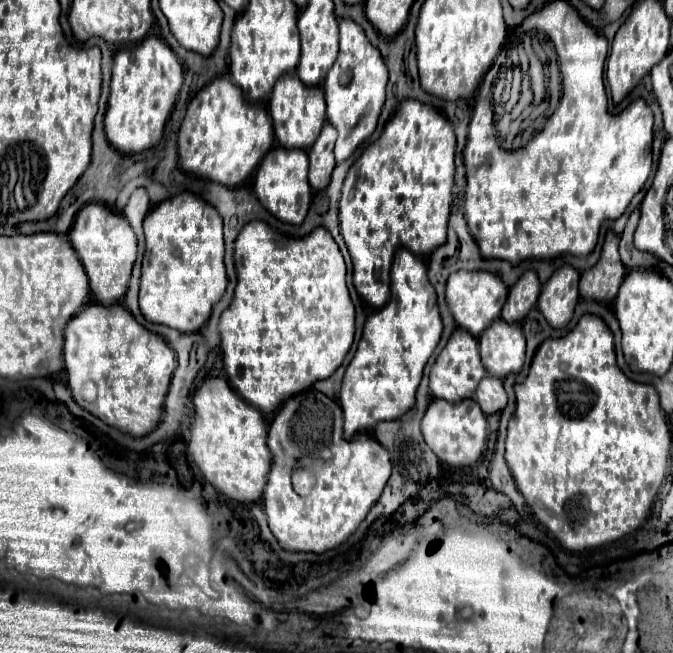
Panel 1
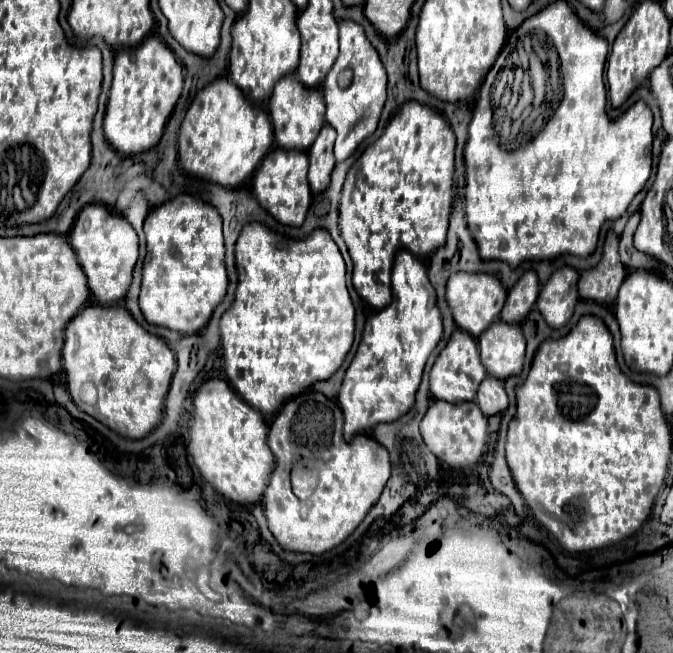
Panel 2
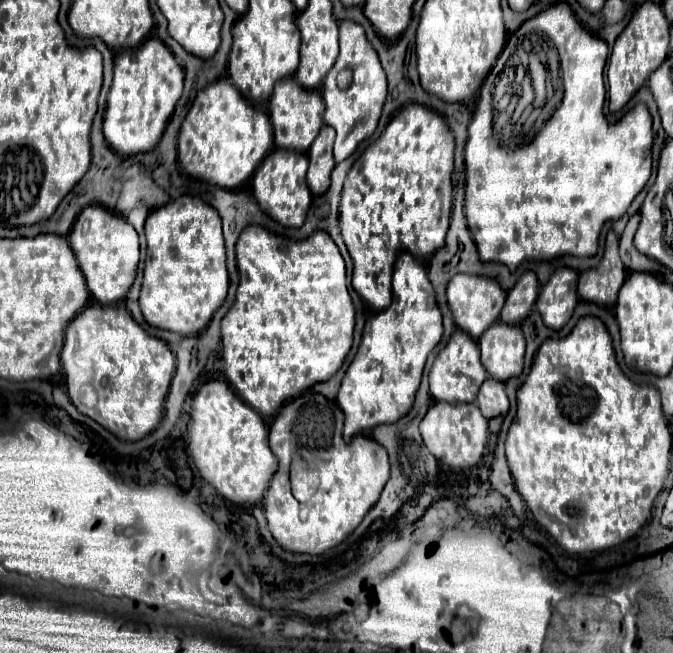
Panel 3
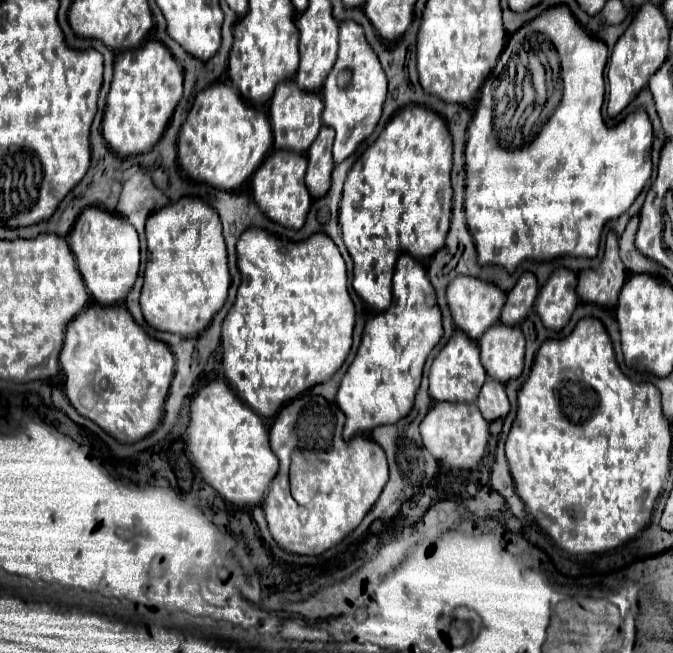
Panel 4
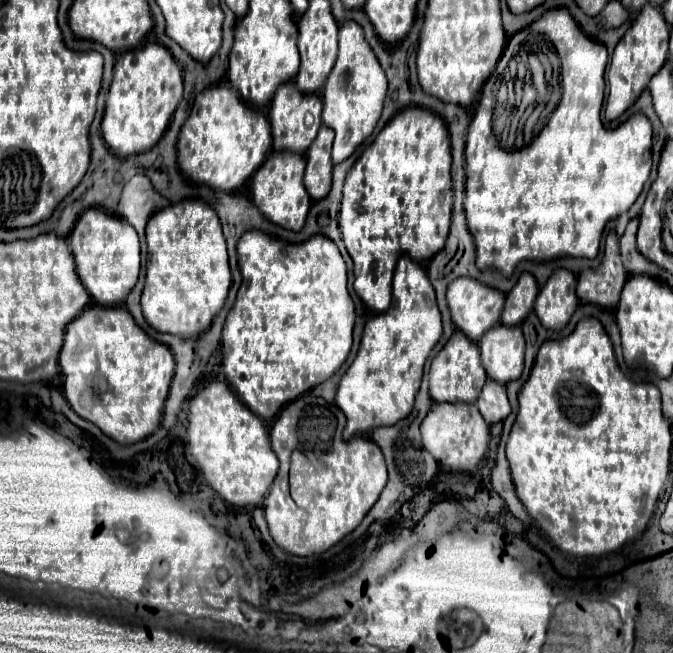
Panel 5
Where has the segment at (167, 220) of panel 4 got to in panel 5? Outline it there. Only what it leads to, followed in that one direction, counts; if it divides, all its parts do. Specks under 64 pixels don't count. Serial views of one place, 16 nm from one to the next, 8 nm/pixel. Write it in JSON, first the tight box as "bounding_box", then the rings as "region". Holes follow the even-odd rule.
{"bounding_box":[142,200,232,338],"region":[[[180,200],[172,206],[166,206],[150,216],[146,224],[146,242],[148,242],[148,264],[146,264],[146,282],[142,290],[142,312],[146,322],[158,332],[178,334],[182,338],[192,338],[210,328],[212,318],[224,306],[228,288],[232,282],[228,268],[226,242],[222,236],[220,218],[208,204],[200,200]]]}

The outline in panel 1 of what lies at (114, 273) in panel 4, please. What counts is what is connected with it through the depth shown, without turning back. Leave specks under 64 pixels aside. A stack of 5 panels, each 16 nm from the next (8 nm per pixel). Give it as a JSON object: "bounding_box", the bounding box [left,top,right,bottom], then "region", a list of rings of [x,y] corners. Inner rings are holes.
{"bounding_box":[70,204,136,304],"region":[[[88,204],[78,212],[74,220],[74,226],[70,230],[70,242],[86,268],[88,282],[96,300],[102,304],[118,302],[128,290],[132,264],[136,260],[136,236],[126,218],[104,204]]]}

